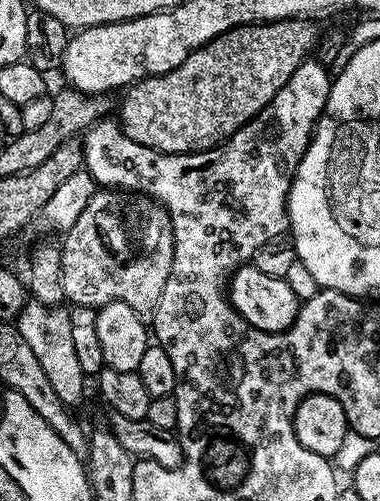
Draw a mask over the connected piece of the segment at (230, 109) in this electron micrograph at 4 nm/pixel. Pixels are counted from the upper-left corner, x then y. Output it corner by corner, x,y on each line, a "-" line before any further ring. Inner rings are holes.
311,19
271,20
265,24
243,24
237,28
226,30
209,44
203,44
182,66
170,70
161,76
147,76
145,80
137,80
123,93
124,101
119,101
118,123
124,133
134,142
159,152
205,152
217,144
229,140
246,122
253,120
290,82
290,74
302,66
304,60
313,55
312,47
321,39
320,32

